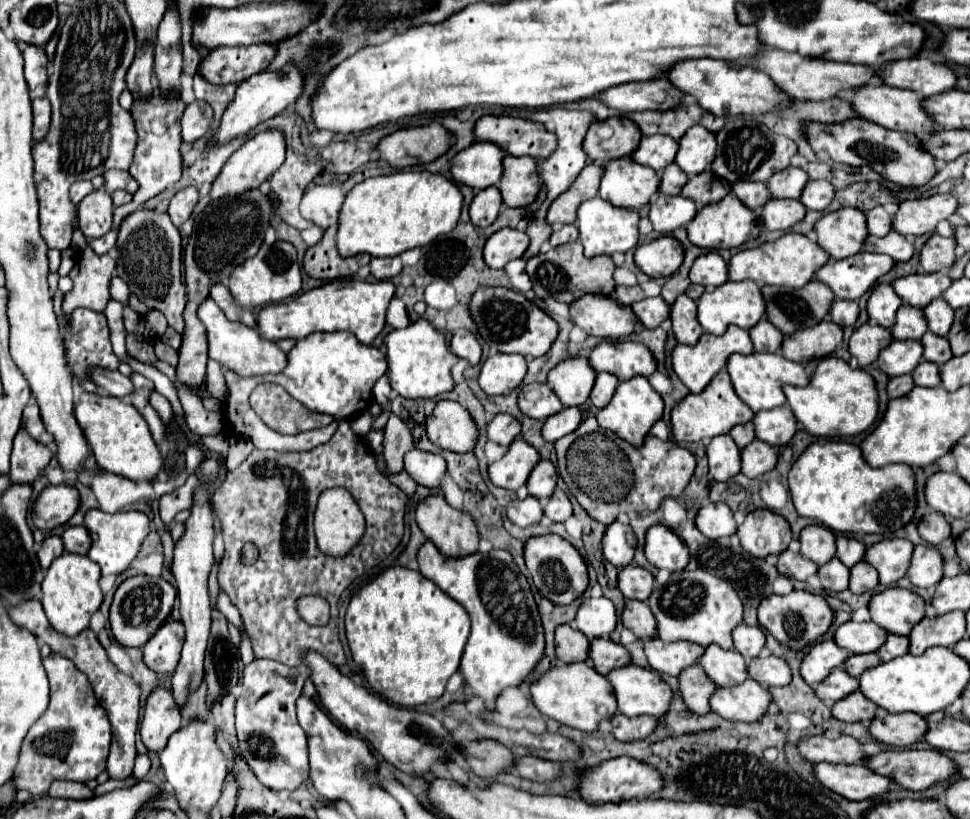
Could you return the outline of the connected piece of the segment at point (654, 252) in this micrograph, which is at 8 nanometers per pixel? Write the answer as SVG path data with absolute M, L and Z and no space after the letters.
M659 237L635 251L637 267L649 277L671 277L683 263L685 251L675 237Z

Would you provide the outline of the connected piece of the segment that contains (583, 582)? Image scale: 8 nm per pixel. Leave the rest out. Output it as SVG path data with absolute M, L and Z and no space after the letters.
M543 535L543 537L529 539L525 543L525 563L539 593L555 605L569 605L579 595L583 595L589 585L585 559L569 541L565 541L559 535Z

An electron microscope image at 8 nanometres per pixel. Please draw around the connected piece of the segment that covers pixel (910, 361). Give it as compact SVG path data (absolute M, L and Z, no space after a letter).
M893 341L887 349L881 351L877 365L891 377L913 373L913 369L923 361L923 343L921 341Z

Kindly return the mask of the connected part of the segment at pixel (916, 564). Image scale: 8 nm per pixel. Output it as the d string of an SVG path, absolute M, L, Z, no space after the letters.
M917 545L909 567L909 579L913 585L929 589L943 579L943 557L931 545Z

